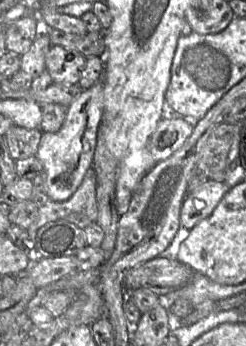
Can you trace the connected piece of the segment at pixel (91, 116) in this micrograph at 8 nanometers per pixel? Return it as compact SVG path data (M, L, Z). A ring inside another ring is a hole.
M102 80L83 90L67 107L65 120L59 131L43 132L36 157L43 165L45 190L54 201L68 200L80 186L86 172L93 165L97 131L102 122L104 85Z

